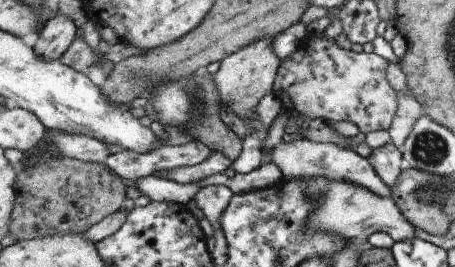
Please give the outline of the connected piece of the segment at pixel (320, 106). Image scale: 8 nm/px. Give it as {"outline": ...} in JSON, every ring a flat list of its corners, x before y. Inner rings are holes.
{"outline":[[305,33,302,41,277,69,271,93,280,99,281,106,273,120,284,115,288,102,305,117,307,124,312,119,321,119,328,124,352,123,364,134,387,130,397,104,397,95,386,79,387,63,385,58,374,52,345,50,338,47,332,38]]}

